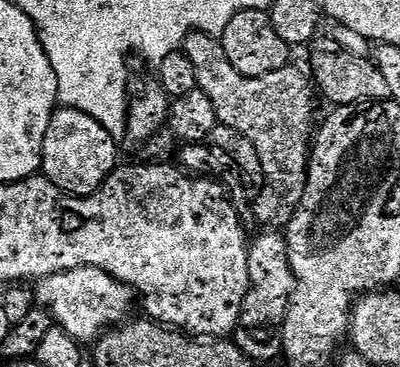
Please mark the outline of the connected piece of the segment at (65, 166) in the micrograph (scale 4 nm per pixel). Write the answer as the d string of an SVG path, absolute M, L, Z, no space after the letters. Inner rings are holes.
M58 108L51 116L51 124L47 124L47 136L43 136L40 173L65 194L93 194L118 169L117 146L118 139L112 138L107 128L91 120L91 116L78 110Z

